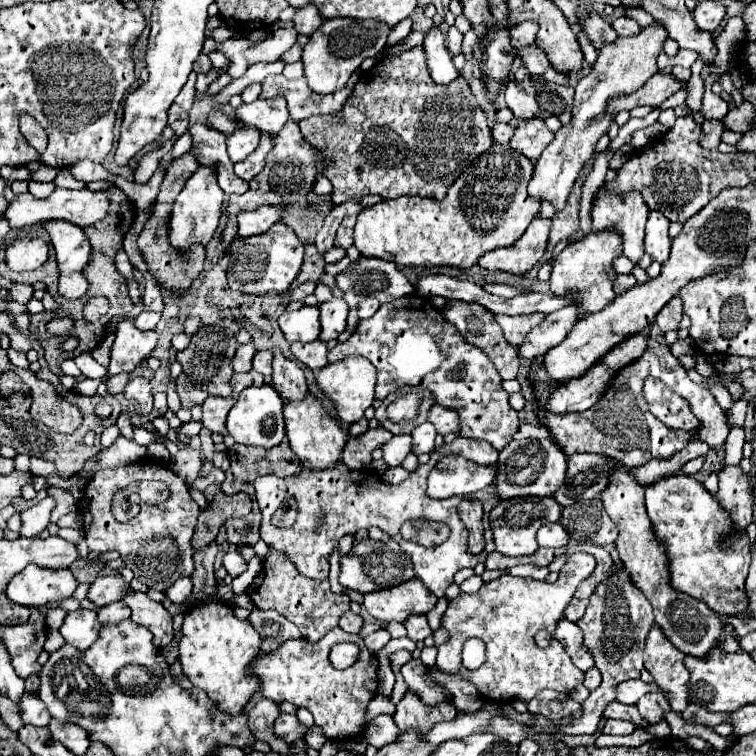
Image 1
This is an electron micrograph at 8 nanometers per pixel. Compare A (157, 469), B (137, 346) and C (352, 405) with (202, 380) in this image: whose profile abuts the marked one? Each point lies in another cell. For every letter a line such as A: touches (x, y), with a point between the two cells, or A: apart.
A: apart
B: apart
C: apart

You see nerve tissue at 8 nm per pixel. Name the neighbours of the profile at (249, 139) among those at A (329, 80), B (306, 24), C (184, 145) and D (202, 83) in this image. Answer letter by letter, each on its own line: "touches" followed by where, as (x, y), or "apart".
A: apart
B: apart
C: apart
D: apart

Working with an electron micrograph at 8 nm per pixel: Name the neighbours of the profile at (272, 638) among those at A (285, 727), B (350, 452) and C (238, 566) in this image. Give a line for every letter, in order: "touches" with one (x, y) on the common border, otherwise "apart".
A: apart
B: apart
C: apart

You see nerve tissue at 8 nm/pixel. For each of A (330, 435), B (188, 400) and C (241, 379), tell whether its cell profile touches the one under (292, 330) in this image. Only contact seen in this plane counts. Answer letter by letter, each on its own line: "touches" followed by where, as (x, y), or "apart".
A: apart
B: apart
C: apart

